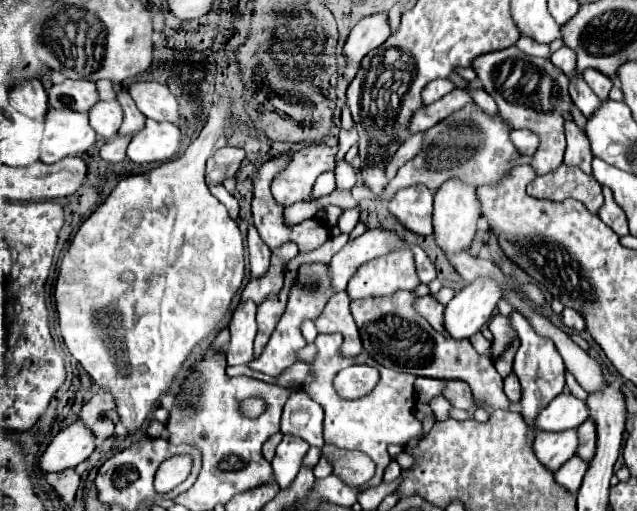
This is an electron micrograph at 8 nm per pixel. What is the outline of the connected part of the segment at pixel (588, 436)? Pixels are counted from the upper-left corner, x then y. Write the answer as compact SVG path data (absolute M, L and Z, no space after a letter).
M592 419L584 421L584 425L578 427L580 433L580 453L576 453L578 457L590 459L596 453L596 425Z

